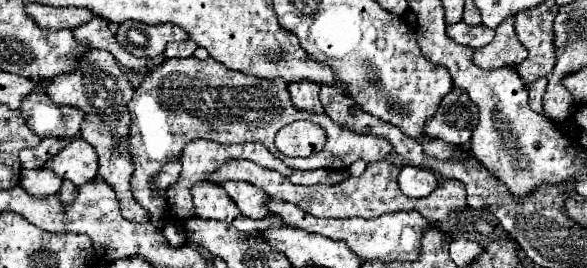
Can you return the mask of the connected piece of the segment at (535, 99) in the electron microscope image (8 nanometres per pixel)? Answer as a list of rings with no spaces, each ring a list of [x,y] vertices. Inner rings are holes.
[[[540,78],[532,88],[528,88],[528,92],[530,92],[530,108],[534,112],[538,112],[538,114],[544,114],[544,116],[546,116],[546,112],[542,108],[542,94],[546,90],[546,82],[548,82],[546,78]]]

